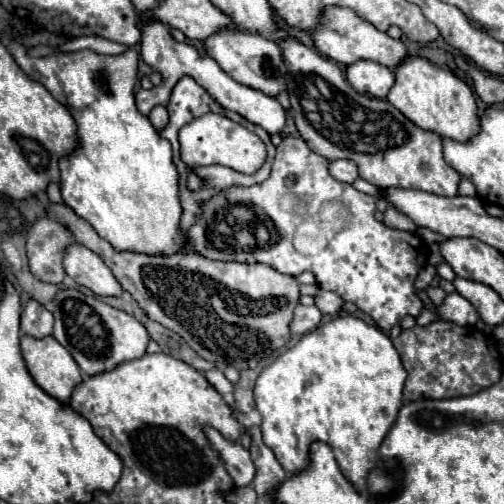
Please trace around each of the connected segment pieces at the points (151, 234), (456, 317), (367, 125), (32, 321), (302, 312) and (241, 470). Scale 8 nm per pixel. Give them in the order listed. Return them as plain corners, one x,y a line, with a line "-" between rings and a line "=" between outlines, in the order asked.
4,35
2,43
24,73
40,81
52,95
64,99
78,125
80,147
74,155
60,159
64,203
92,225
102,239
112,243
116,251
134,251
152,257
188,253
188,247
184,247
188,235
180,231
182,207
172,147
152,127
150,119
140,115
134,101
138,53
130,47
116,57
94,51
32,57
10,35
=
420,293
420,297
426,303
426,307
434,309
444,321
452,321
456,325
474,325
478,321
478,311
460,293
450,293
440,307
434,307
424,293
=
286,39
280,43
286,63
290,63
288,95
296,127
308,147
332,159
350,159
358,165
360,177
372,185
418,189
434,195
456,197
460,173
444,161
442,139
410,123
386,99
374,99
356,93
340,67
316,51
=
30,299
22,311
22,333
32,337
46,337
52,335
52,325
52,313
36,299
=
298,305
296,311
294,311
294,321
292,321
292,333
296,335
304,335
312,329
316,329
322,321
324,313
312,305
312,307
304,307
304,305
=
206,429
206,435
212,443
212,449
216,449
220,453
220,457
226,463
226,469
230,473
230,477
234,479
236,487
248,487
252,483
252,479
256,477
256,467
252,463
250,451
244,449
240,443
234,441
226,441
216,429

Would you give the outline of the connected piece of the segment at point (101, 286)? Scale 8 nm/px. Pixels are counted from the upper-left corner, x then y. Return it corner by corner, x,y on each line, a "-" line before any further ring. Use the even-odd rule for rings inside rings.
74,243
64,255
66,273
82,287
88,287
98,297
120,297
122,287
116,283
110,267
88,247

